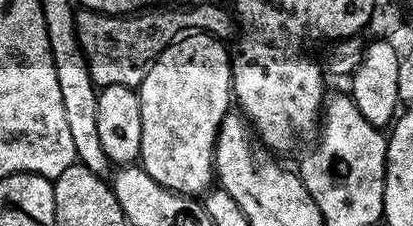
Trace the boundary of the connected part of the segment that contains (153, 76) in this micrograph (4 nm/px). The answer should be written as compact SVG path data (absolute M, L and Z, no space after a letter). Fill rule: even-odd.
M207 33L186 34L156 58L136 90L142 124L140 168L174 193L196 197L214 181L215 139L230 111L233 92L230 53L223 45Z

